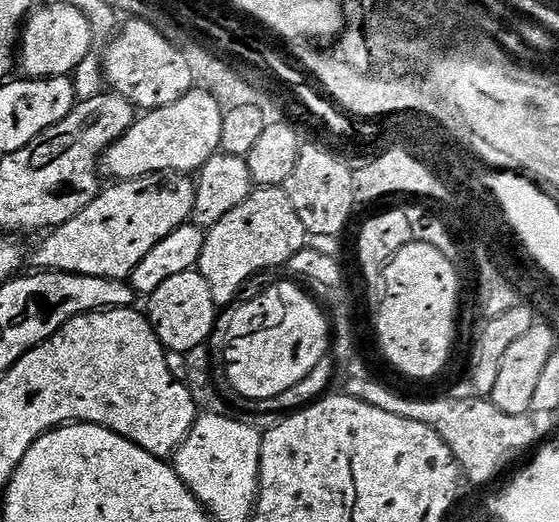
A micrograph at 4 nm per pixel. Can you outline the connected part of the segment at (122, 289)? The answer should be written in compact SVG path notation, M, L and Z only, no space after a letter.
M45 270L43 273L24 273L19 276L20 285L16 289L28 289L28 293L34 293L34 283L38 283L38 291L44 293L44 303L52 305L52 319L44 323L44 333L51 333L52 329L58 329L58 323L64 327L74 317L86 315L94 311L105 309L128 309L138 297L138 291L131 282L124 279L103 279L101 275L78 275L70 271Z

